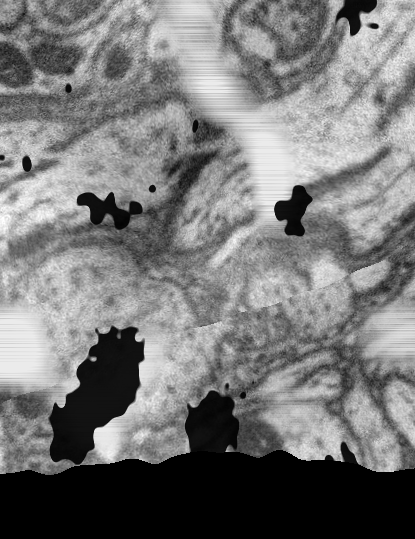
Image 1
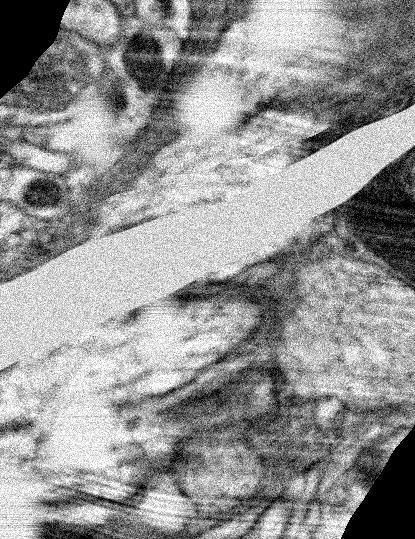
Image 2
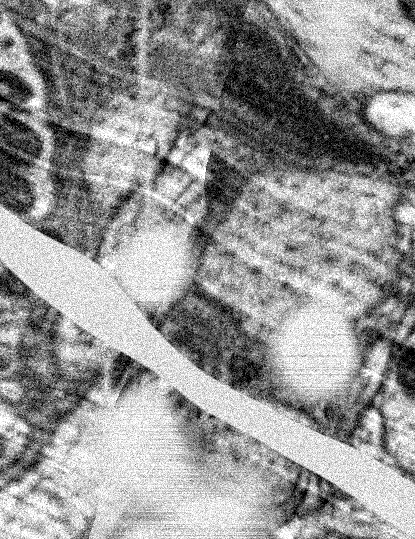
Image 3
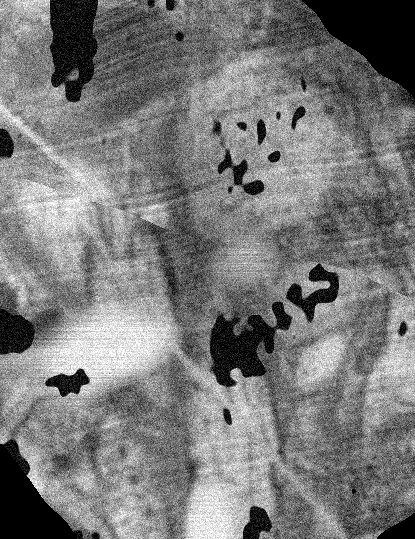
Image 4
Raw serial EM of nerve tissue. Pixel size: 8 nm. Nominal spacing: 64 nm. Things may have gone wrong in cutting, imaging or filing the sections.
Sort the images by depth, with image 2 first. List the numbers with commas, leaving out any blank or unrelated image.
2, 1, 3, 4

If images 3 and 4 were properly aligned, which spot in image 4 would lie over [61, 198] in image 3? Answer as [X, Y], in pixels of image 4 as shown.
[37, 278]

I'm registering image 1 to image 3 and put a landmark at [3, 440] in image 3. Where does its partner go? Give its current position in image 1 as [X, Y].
[293, 42]

